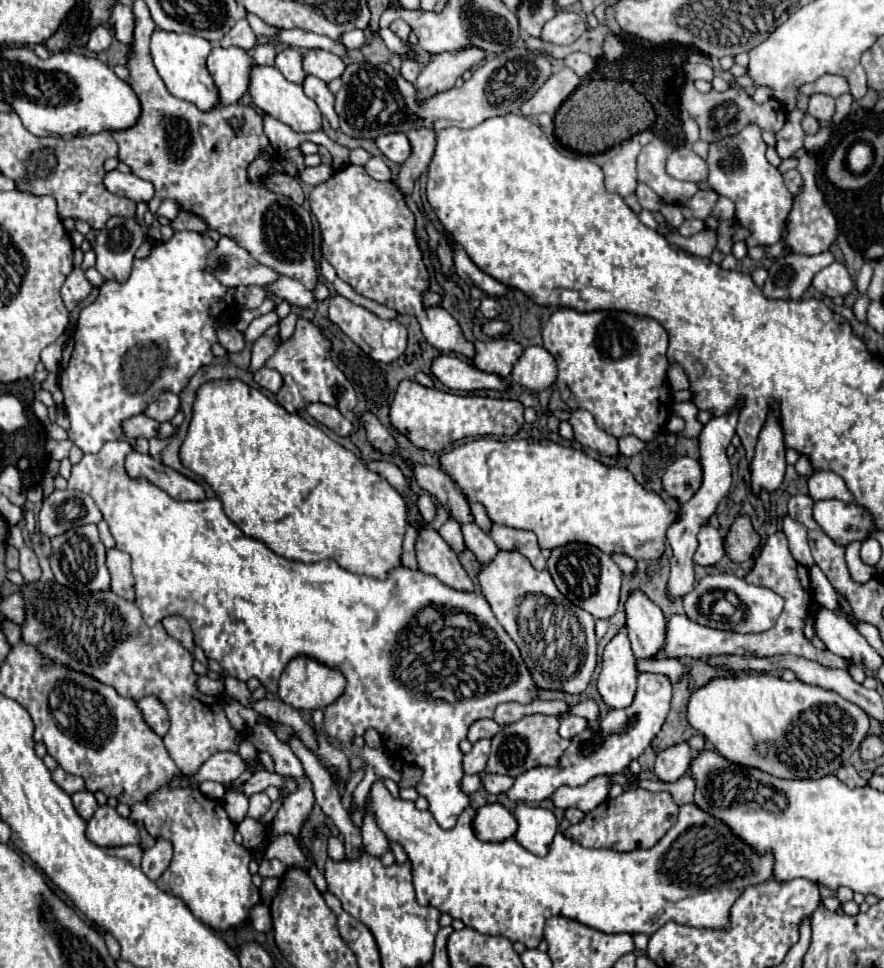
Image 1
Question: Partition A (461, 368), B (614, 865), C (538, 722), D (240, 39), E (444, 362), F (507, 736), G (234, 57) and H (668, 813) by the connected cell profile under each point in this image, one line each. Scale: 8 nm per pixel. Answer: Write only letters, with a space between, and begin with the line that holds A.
A E
B
C F
D
G
H

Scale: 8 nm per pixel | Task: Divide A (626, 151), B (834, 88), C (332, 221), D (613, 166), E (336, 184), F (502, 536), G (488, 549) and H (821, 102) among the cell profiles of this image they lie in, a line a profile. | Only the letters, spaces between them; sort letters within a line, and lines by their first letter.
A D
B
C E
F
G
H

